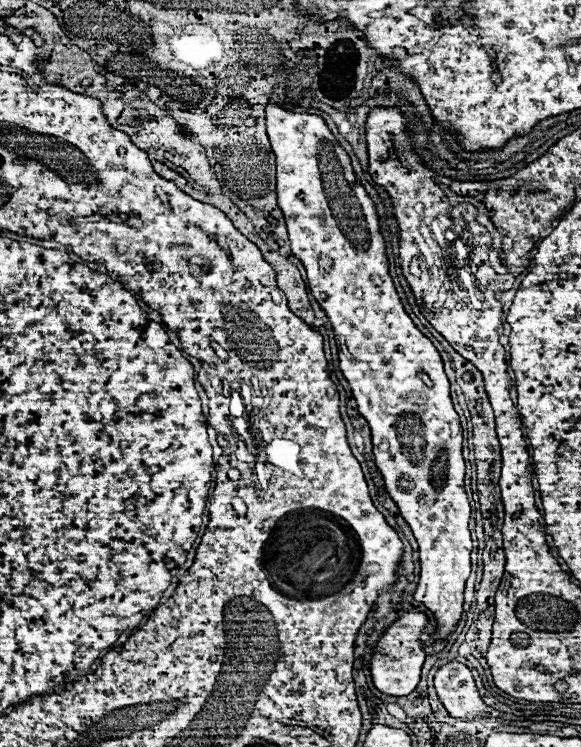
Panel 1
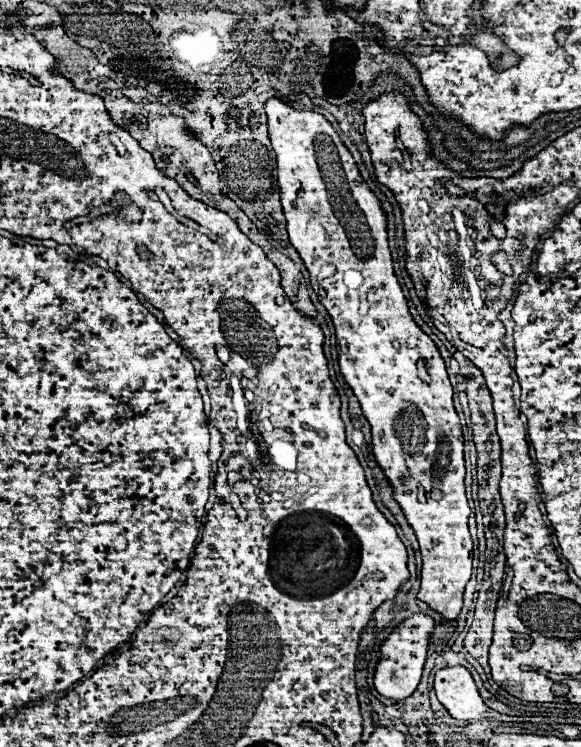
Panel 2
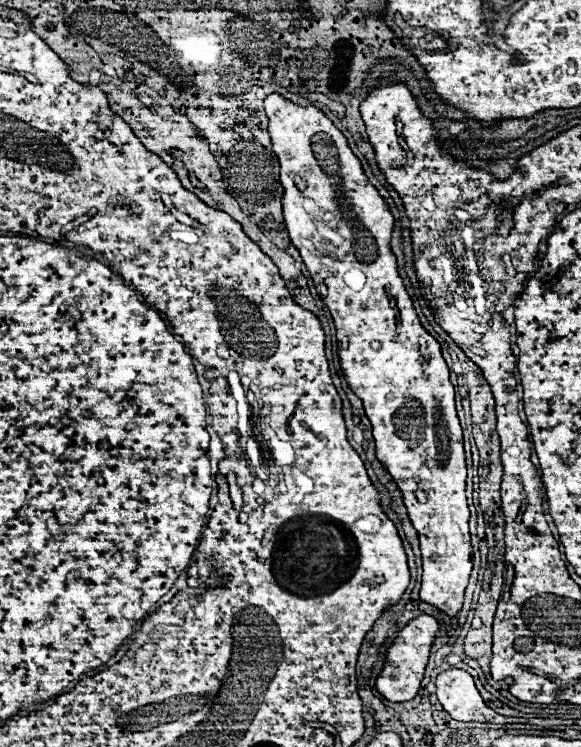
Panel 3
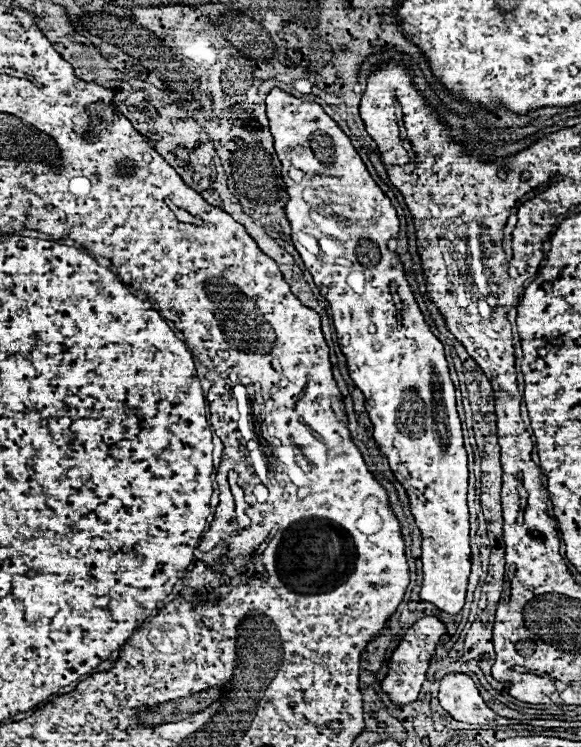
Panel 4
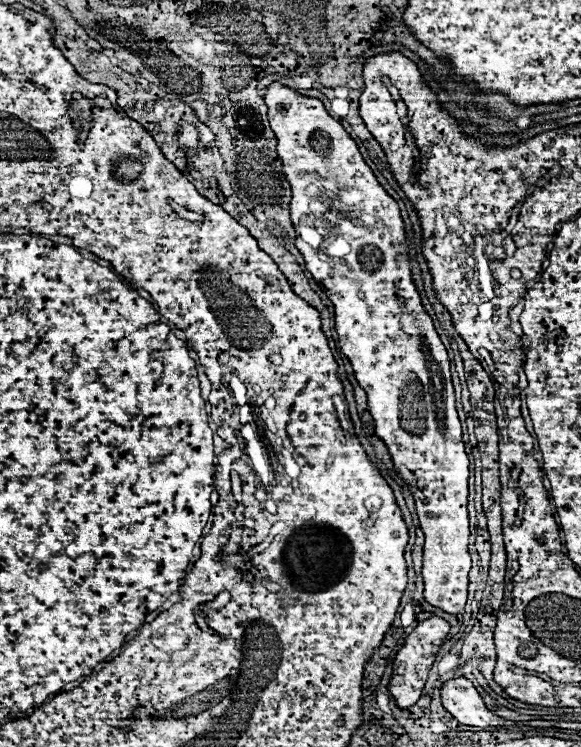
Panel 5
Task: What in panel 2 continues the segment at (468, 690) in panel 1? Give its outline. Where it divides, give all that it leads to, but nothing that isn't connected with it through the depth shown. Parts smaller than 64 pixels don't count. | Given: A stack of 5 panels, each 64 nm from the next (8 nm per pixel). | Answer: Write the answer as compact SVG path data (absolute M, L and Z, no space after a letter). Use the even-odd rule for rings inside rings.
M448 666L438 670L434 676L434 690L450 716L462 722L494 718L500 722L542 723L542 718L538 715L508 716L488 708L478 694L472 674L464 666Z

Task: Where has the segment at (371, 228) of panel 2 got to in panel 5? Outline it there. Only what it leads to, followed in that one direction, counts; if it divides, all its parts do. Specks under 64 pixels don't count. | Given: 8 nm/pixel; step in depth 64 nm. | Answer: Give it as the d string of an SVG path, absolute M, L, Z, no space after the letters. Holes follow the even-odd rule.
M272 82L272 86L268 86L266 94L264 94L264 100L266 100L266 106L268 106L268 120L270 120L270 126L272 126L272 132L276 134L276 140L278 140L278 156L284 164L284 176L292 188L292 202L290 202L290 216L292 216L292 222L294 226L302 226L304 224L304 218L306 218L306 224L308 226L314 226L316 218L324 216L326 220L336 220L338 226L342 226L346 230L344 236L350 236L348 238L348 254L342 256L342 260L334 260L334 256L326 256L324 250L320 252L314 252L312 248L300 248L304 260L306 260L306 268L312 272L314 280L318 280L324 290L326 290L326 296L330 298L330 302L334 304L334 324L336 324L336 332L338 332L338 344L340 344L340 350L346 354L346 358L350 360L352 364L352 370L354 370L354 376L358 380L358 384L366 390L368 394L368 412L372 414L374 418L374 424L376 424L376 436L386 444L390 456L392 456L392 462L394 462L394 470L396 474L406 482L406 486L410 488L410 492L414 494L414 504L416 504L416 514L418 514L418 520L420 520L420 528L426 536L426 542L424 542L424 566L422 566L422 576L424 576L424 598L426 602L430 602L432 606L448 612L448 614L462 614L464 612L464 604L466 604L466 594L468 594L468 572L470 572L470 554L468 554L468 536L470 536L470 528L468 528L468 510L466 510L466 496L468 496L468 456L464 452L464 442L462 442L462 428L460 428L460 418L456 409L456 399L454 388L452 388L452 378L450 378L450 360L448 360L448 352L444 348L444 344L440 342L436 330L434 330L434 324L430 320L430 316L426 314L426 310L422 308L420 304L420 296L412 284L412 278L410 278L410 262L408 262L408 256L406 254L400 254L392 242L404 242L404 224L402 224L402 218L400 218L400 210L398 210L398 204L386 194L386 190L378 184L378 180L374 178L372 170L366 166L366 162L362 160L360 152L358 152L358 146L356 142L348 136L348 132L342 128L340 122L336 122L332 116L328 116L324 104L318 100L318 98L306 98L306 96L300 96L296 94L294 90L282 86L280 82Z

